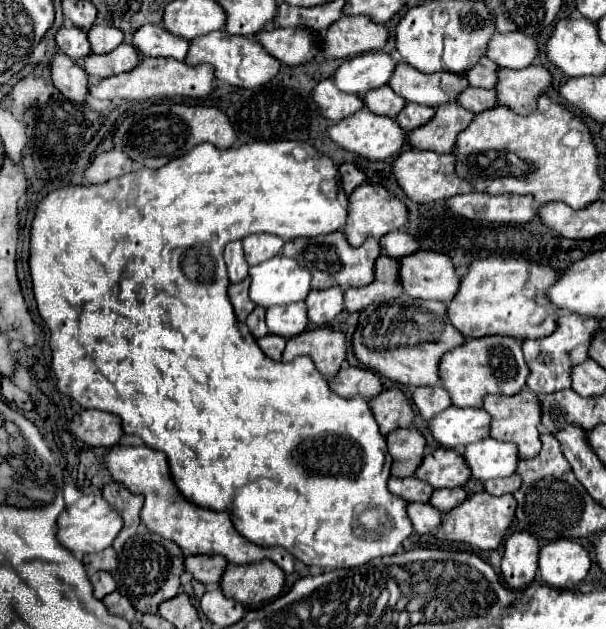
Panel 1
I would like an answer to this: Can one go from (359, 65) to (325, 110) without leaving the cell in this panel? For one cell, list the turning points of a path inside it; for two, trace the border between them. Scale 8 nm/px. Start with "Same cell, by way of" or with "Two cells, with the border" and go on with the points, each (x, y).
Two cells, with the border (333, 78), (335, 85), (342, 92), (347, 92), (348, 94), (363, 95)

